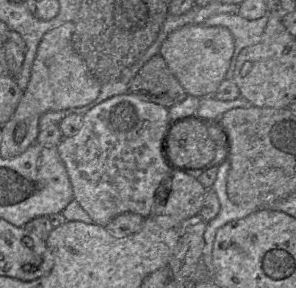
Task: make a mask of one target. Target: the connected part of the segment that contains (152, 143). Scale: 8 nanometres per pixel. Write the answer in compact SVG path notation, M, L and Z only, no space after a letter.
M127 92L113 96L93 107L83 116L78 133L64 137L57 149L67 170L76 200L94 224L106 226L123 213L139 214L144 218L153 214L155 194L171 166L165 156L165 139L171 126L169 108Z

